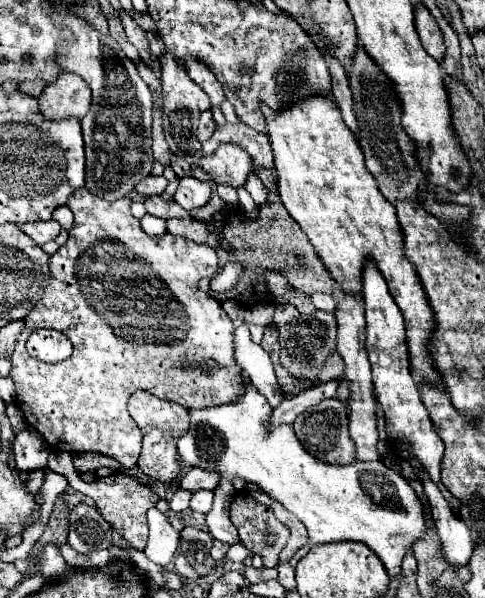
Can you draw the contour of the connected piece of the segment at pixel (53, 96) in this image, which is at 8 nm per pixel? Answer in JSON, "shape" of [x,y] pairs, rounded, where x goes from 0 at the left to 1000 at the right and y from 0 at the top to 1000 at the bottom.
{"shape":[[[128,120],[120,134],[87,151],[82,161],[82,187],[99,201],[124,197],[169,197],[190,174],[186,144],[169,134],[169,127],[148,120]]]}

